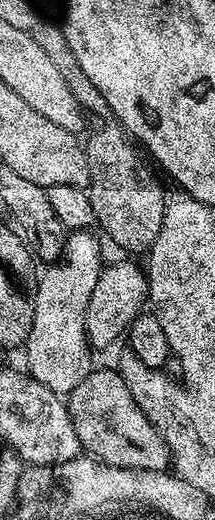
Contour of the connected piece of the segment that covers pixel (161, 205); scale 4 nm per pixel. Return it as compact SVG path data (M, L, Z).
M109 122L105 136L98 140L85 140L83 145L89 170L87 191L94 221L99 228L101 224L102 230L119 247L129 252L148 253L155 238L159 238L167 203L167 195L161 189L160 182L141 161L142 153L134 146L125 129L116 122Z

